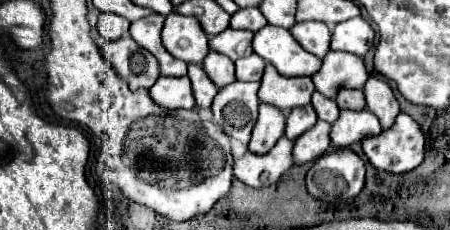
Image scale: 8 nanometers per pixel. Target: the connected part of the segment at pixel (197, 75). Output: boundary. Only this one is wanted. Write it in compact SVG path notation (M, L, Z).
M188 64L188 78L192 82L192 92L194 92L196 106L198 108L210 108L214 96L218 94L216 84L212 80L208 80L202 66L198 66L198 64Z

